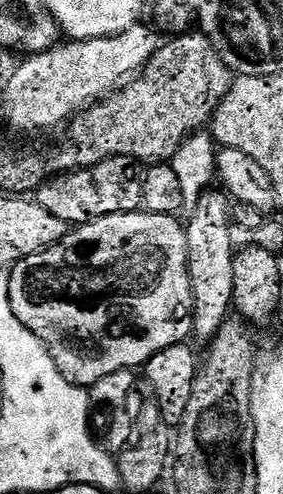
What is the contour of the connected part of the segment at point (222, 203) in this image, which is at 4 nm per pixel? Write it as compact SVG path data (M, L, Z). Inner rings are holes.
M207 190L192 206L194 217L185 221L184 227L188 238L188 278L192 282L194 295L194 330L193 339L199 340L202 346L209 345L210 341L220 330L220 326L231 315L234 302L234 287L232 286L232 266L234 265L235 246L232 242L232 208L225 191Z

